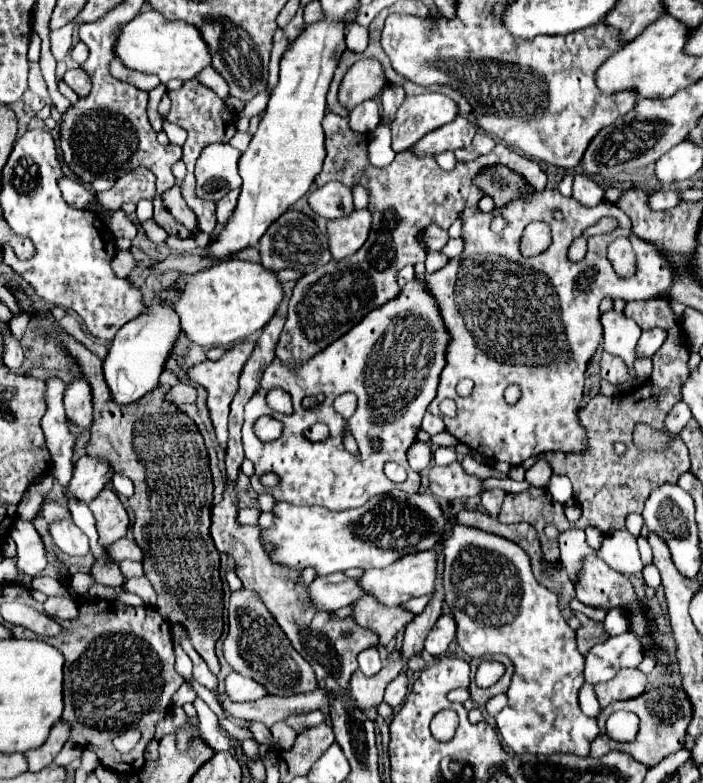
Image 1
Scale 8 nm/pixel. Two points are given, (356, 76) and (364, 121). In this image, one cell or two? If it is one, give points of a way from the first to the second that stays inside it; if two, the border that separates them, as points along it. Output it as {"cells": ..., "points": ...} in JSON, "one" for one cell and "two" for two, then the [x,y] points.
{"cells":"two","points":[[350,111],[353,108],[355,108],[355,106],[358,106],[359,104],[366,102],[367,100],[377,99]]}

